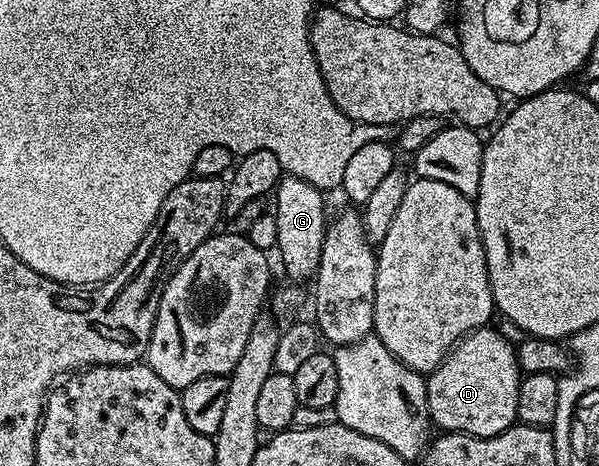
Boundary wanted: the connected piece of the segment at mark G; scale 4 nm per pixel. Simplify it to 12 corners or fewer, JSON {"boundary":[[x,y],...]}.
{"boundary":[[284,174],[273,192],[288,280],[314,280],[329,222],[324,192]]}

